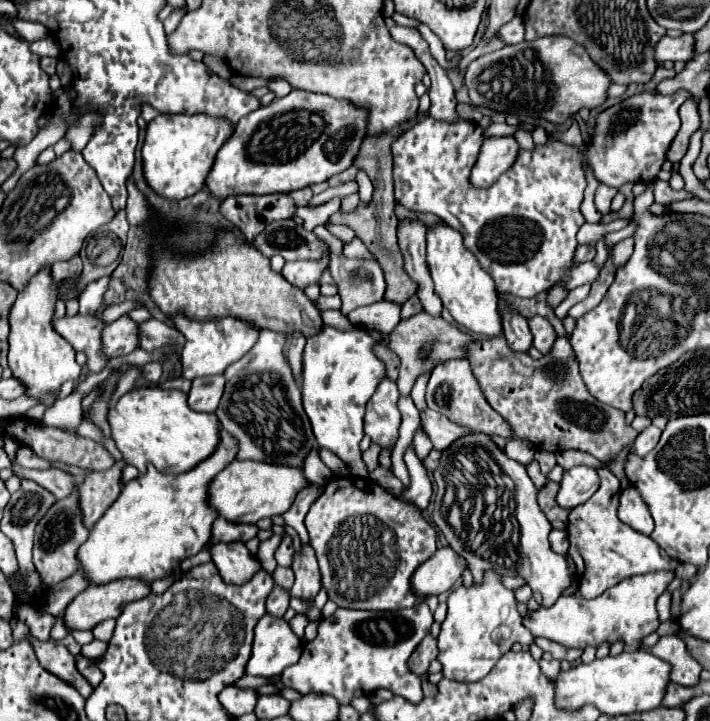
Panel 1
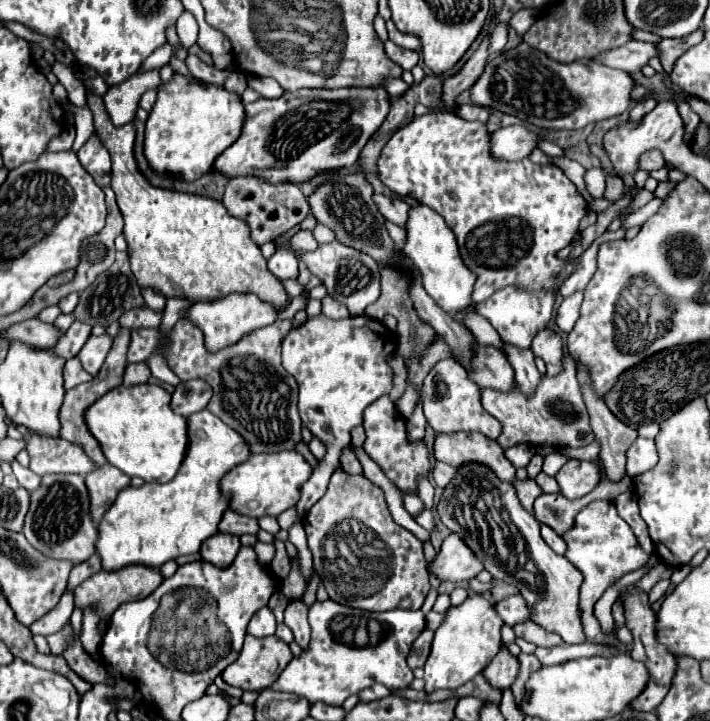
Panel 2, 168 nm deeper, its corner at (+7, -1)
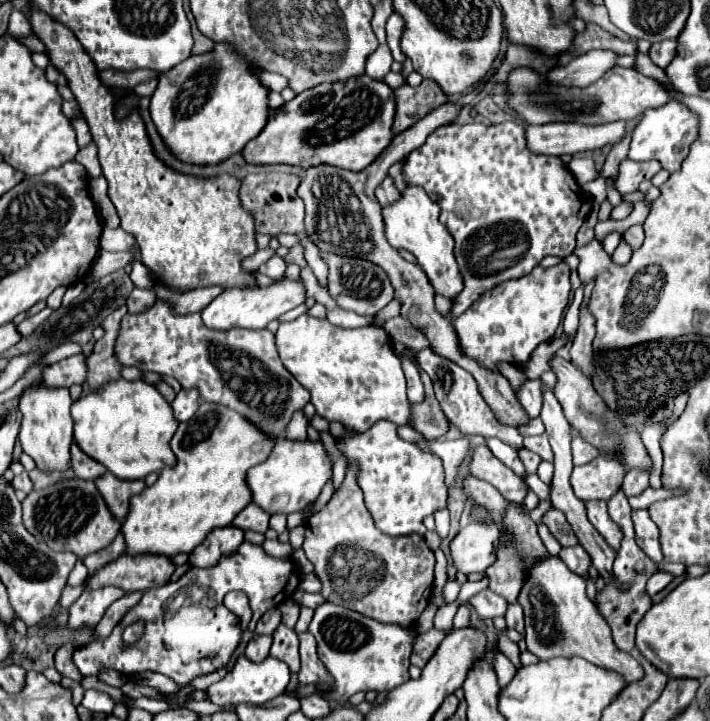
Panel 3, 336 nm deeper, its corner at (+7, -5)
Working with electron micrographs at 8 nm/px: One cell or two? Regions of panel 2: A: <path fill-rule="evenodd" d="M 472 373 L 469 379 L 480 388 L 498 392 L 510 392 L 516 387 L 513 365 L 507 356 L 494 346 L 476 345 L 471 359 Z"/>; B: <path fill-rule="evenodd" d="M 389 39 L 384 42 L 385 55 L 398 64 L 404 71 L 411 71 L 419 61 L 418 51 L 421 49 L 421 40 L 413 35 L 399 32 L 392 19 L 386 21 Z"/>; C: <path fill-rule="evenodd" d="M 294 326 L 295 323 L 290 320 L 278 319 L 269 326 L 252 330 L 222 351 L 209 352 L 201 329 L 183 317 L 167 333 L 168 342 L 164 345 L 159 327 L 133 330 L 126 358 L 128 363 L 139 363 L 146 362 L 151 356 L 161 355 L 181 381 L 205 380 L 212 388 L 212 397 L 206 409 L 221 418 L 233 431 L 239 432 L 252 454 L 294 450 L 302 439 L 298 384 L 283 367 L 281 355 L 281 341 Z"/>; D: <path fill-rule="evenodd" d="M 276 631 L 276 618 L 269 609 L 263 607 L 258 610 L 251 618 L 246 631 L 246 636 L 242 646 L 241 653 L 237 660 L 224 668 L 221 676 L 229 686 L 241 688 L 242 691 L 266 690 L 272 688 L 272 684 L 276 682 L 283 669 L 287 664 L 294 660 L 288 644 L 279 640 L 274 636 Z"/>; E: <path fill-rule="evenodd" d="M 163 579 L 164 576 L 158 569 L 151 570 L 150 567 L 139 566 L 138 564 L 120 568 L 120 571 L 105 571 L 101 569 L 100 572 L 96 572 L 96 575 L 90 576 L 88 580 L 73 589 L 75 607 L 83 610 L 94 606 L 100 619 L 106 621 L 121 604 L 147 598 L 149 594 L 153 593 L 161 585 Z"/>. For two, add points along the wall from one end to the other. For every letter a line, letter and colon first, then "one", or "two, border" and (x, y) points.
A: one
B: two, border (388, 39), (400, 47), (417, 51)
C: one
D: two, border (246, 635), (250, 634), (258, 638), (270, 634), (273, 635)
E: one

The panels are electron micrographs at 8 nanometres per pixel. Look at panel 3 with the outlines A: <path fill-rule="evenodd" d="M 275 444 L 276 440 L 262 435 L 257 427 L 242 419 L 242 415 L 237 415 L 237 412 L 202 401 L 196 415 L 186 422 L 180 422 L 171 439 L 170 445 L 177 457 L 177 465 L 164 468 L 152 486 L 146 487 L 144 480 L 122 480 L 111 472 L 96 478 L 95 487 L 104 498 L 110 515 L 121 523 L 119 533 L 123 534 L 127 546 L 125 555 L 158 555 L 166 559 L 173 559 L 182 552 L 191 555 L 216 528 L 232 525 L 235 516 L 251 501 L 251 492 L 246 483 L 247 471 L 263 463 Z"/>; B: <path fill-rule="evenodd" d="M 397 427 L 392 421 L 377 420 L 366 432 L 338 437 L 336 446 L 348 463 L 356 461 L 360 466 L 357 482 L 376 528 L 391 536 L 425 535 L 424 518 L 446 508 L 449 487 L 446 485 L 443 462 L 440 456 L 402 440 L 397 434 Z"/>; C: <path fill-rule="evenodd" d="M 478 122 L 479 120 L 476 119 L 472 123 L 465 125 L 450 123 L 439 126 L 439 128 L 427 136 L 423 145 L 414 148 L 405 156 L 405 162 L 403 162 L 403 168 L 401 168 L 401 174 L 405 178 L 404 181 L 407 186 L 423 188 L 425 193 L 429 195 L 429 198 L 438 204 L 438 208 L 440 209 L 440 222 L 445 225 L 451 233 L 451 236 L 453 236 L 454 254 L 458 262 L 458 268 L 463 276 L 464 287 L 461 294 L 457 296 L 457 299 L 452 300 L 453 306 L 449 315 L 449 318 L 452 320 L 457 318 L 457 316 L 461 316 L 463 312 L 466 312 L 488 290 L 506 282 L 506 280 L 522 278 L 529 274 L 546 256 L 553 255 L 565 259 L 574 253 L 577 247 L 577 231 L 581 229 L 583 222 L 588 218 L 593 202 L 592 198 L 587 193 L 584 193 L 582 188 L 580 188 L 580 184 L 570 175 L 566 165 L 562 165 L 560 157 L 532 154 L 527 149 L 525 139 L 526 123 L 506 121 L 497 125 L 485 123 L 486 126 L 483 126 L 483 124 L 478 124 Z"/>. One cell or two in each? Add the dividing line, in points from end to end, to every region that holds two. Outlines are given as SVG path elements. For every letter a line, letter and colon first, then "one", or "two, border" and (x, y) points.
A: two, border (145, 486), (139, 493), (136, 493), (128, 500), (127, 511), (121, 523)
B: one
C: one

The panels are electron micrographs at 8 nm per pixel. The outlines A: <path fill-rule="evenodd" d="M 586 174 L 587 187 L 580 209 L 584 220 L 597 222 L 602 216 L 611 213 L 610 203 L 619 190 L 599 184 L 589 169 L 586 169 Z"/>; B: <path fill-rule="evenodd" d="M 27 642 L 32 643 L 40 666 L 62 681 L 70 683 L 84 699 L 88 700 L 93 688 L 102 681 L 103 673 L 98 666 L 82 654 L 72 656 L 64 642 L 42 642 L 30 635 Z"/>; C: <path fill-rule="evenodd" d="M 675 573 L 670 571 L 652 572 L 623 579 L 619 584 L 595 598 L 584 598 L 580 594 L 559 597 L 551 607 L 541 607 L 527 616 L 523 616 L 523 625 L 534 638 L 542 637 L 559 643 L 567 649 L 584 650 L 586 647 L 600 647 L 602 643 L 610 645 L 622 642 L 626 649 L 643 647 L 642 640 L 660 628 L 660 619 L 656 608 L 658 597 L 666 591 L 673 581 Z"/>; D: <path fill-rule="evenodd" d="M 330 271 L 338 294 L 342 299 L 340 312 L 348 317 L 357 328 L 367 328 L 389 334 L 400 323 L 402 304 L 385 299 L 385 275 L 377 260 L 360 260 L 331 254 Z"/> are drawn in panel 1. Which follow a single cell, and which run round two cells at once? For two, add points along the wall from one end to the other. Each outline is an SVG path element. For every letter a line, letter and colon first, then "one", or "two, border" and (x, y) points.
A: two, border (599, 184), (594, 192), (594, 203), (595, 207), (603, 215)
B: two, border (75, 657), (75, 667), (92, 688)
C: one
D: two, border (384, 298), (368, 305), (358, 306), (346, 315)

